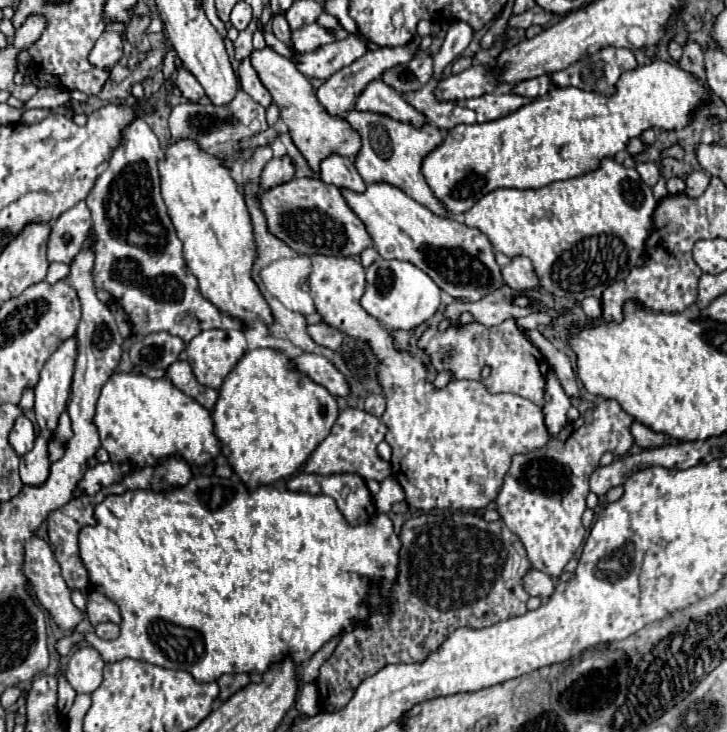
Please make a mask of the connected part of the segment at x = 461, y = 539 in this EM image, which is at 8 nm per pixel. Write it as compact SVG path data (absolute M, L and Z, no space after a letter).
M447 511L441 515L425 513L411 517L403 523L401 529L401 555L399 555L399 575L393 587L395 605L391 615L381 615L373 611L365 627L355 627L351 633L343 635L337 643L333 655L319 669L319 701L327 711L341 709L349 703L359 683L375 675L381 667L389 663L417 663L435 651L449 633L459 627L483 629L511 617L527 613L529 593L523 587L523 577L531 571L525 547L521 539L505 527L505 523L491 521L487 523L481 515Z

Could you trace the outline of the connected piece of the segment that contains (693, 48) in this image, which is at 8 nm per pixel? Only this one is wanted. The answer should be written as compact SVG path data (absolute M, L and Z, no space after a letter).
M687 41L687 43L683 45L683 57L679 59L679 65L681 65L685 71L697 75L701 81L705 81L703 51L701 51L701 47L699 47L695 41Z

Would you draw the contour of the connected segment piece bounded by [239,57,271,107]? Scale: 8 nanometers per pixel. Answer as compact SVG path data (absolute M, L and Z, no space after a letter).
M249 57L239 63L239 81L241 81L241 89L245 93L249 93L263 107L269 107L271 95L269 95L267 87L261 83L257 71L253 71L253 65L251 65L251 59Z

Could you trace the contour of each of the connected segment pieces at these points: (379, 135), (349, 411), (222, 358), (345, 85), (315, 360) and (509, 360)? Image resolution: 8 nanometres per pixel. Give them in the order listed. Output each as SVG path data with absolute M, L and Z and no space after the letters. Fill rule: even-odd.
M349 111L347 121L351 123L353 129L359 131L363 139L363 147L355 159L355 167L365 179L367 185L373 183L389 183L397 189L401 189L405 195L415 199L417 203L425 205L439 217L447 217L449 211L447 207L433 195L431 187L427 185L423 173L421 173L421 163L423 159L443 143L443 135L435 125L425 125L423 129L415 129L411 125L393 121L391 117L377 115L377 113L363 113L363 111Z
M347 407L339 413L339 419L335 421L331 433L317 445L317 449L307 459L303 473L315 473L315 475L357 473L365 481L375 479L381 483L391 475L391 465L377 455L377 445L383 441L385 433L387 427L375 415L369 415L367 411L357 407Z
M209 329L201 331L187 345L189 363L197 381L205 387L219 389L229 371L247 351L247 341L241 331Z
M403 45L403 47L381 47L375 51L367 51L361 59L357 59L355 63L351 63L349 67L343 67L341 71L337 71L333 77L329 77L319 89L317 89L317 99L321 101L321 105L331 113L331 115L345 115L353 103L357 101L357 95L361 95L361 91L365 91L365 87L377 79L383 71L399 65L399 63L409 63L409 59L417 57L419 51L413 45Z
M303 353L293 359L299 371L307 373L315 383L323 385L333 397L347 397L351 393L347 377L323 355L313 355L313 353Z
M507 319L497 327L485 327L481 323L457 325L445 331L437 327L429 327L421 339L419 347L425 349L431 357L431 365L437 371L451 371L453 379L475 379L483 381L491 393L517 393L525 399L531 399L537 405L545 405L545 375L547 361L539 353L539 349L523 335L517 327L515 319ZM485 365L493 365L491 375L487 379L481 377L481 369Z

